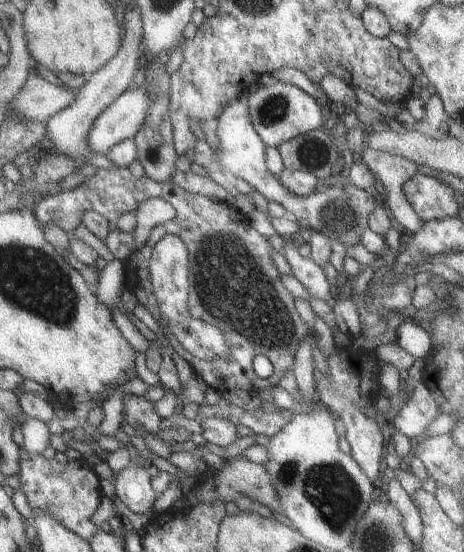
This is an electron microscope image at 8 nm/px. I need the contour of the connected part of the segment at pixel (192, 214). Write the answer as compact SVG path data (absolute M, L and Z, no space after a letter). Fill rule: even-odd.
M127 167L112 168L96 168L93 176L89 176L82 184L58 194L46 195L39 198L33 207L33 218L35 218L39 228L43 228L43 224L47 224L47 210L87 210L87 208L99 208L99 206L117 206L119 204L135 204L135 198L139 198L142 202L148 198L156 197L168 202L175 211L173 218L167 222L161 222L151 228L149 236L145 244L140 248L133 249L131 254L127 256L125 261L125 269L131 271L131 291L129 293L135 297L145 309L149 308L150 286L148 275L148 260L155 243L161 240L162 236L177 236L185 244L187 250L188 284L189 292L187 297L187 312L196 319L204 320L212 324L223 334L223 338L229 342L229 356L225 361L214 359L213 362L205 362L205 360L195 360L191 362L191 372L194 378L203 380L206 386L213 386L217 392L225 392L229 388L237 387L239 390L246 390L249 394L255 393L259 388L278 385L282 374L292 370L294 362L294 354L298 349L299 343L308 336L313 334L309 331L299 318L294 306L294 299L285 290L279 273L271 261L272 246L269 244L266 236L254 231L247 218L234 205L225 204L225 202L217 202L199 194L192 194L183 188L173 184L171 181L157 183L150 180L146 175L139 178L133 176ZM261 354L268 358L272 366L272 372L267 378L260 378L253 373L251 360Z

